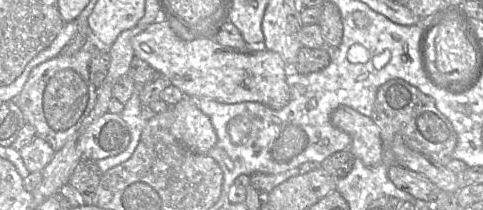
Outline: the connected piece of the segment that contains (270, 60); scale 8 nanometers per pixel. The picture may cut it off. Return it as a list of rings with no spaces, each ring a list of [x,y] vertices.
[[[162,17],[133,37],[131,43],[134,55],[147,62],[159,74],[167,77],[184,96],[195,99],[206,97],[227,104],[258,102],[274,110],[282,109],[290,101],[290,89],[286,82],[288,66],[279,54],[265,49],[263,45],[246,43],[243,47],[228,47],[214,39],[199,37],[186,41],[178,37],[170,23]]]

